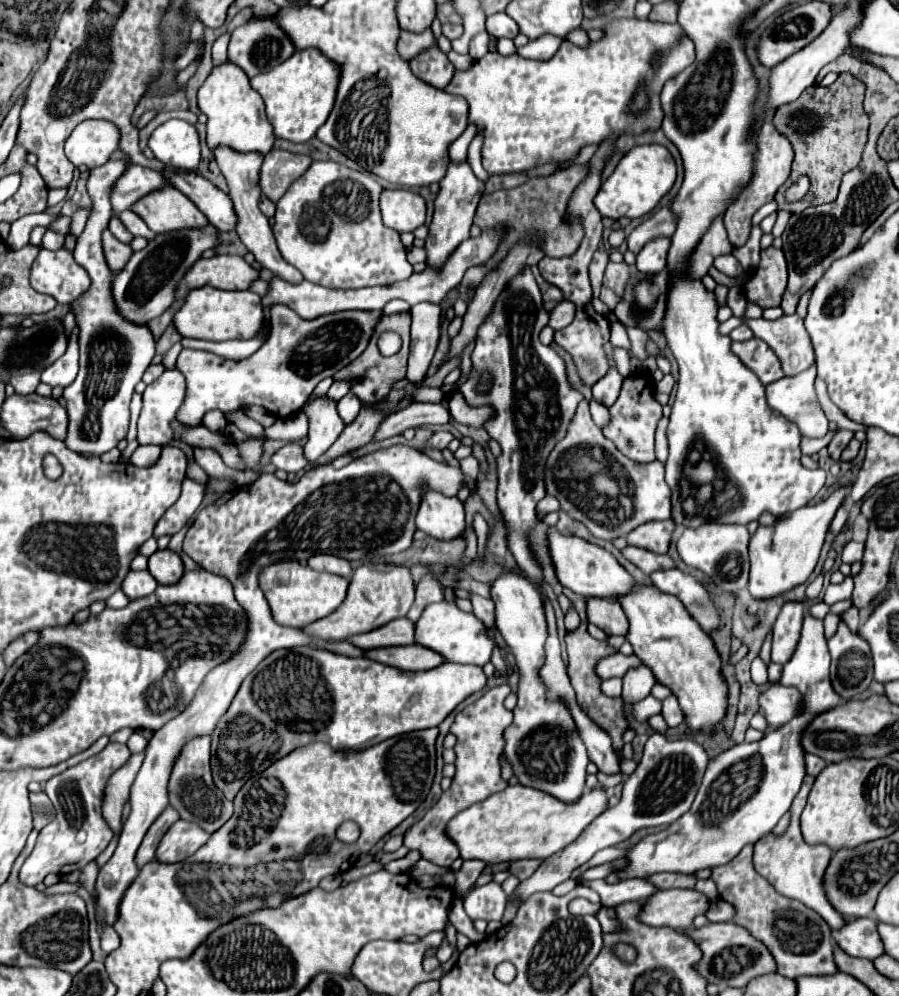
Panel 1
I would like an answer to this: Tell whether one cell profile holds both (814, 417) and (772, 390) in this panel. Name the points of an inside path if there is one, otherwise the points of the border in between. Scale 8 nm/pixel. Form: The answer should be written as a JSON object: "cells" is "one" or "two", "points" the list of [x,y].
{"cells":"one","points":[[794,405]]}

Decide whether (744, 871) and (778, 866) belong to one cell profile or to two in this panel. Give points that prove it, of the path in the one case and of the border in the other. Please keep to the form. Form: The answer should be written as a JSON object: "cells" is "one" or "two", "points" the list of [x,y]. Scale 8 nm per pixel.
{"cells":"two","points":[[753,844],[754,869],[764,879],[767,879],[778,893],[781,893],[784,897],[801,901],[806,907],[813,909]]}

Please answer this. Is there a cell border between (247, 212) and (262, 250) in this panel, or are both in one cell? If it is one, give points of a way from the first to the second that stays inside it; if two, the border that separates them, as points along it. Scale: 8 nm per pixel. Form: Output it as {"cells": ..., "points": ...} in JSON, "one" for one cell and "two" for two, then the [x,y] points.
{"cells":"one","points":[[252,231]]}

